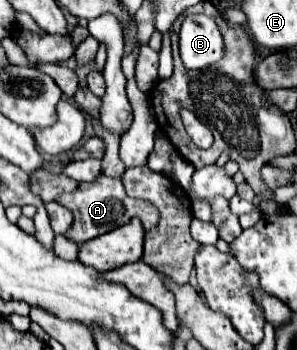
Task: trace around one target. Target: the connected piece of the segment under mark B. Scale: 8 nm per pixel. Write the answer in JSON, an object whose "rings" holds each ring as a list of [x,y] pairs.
{"rings":[[[186,16],[180,28],[180,56],[188,68],[208,68],[224,54],[224,38],[214,18]]]}

